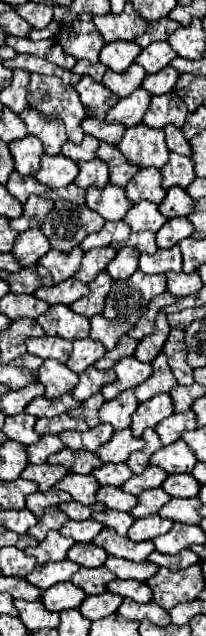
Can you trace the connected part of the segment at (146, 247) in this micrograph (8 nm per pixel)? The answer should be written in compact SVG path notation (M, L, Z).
M133 232L129 236L127 242L113 242L111 244L115 250L123 248L123 246L133 246L145 254L155 254L157 252L157 246L155 246L155 234L153 232Z

